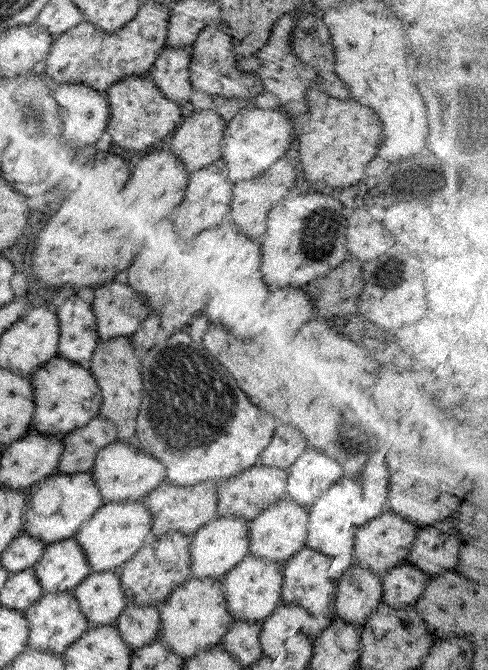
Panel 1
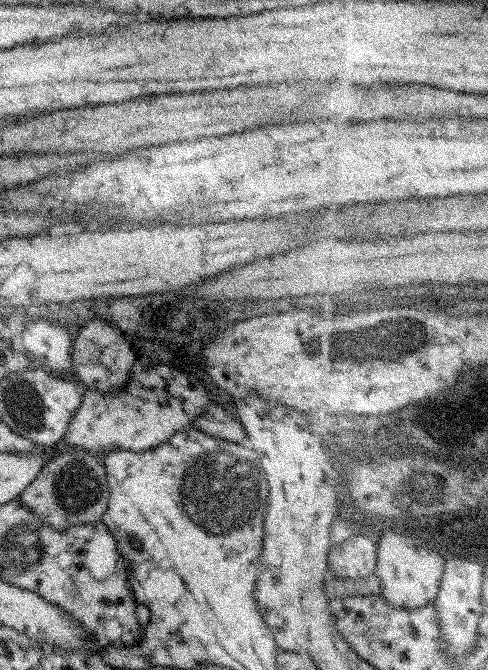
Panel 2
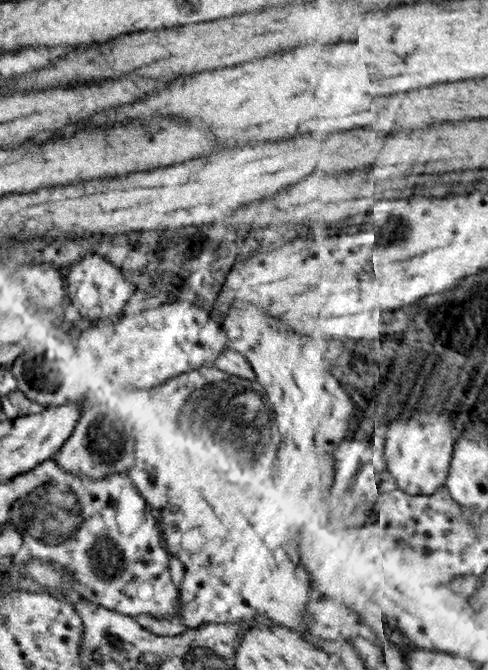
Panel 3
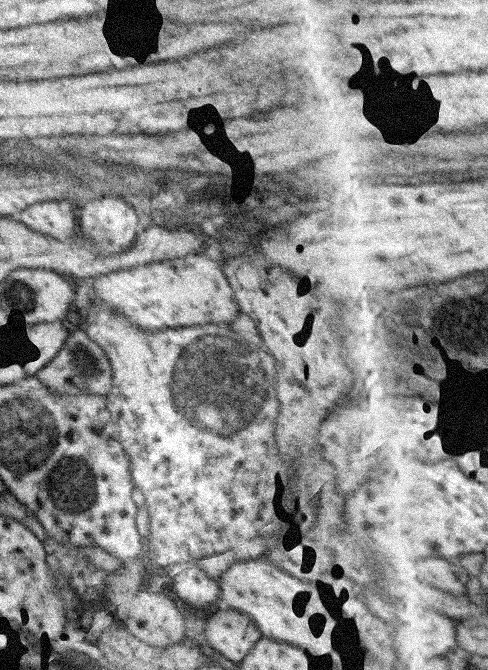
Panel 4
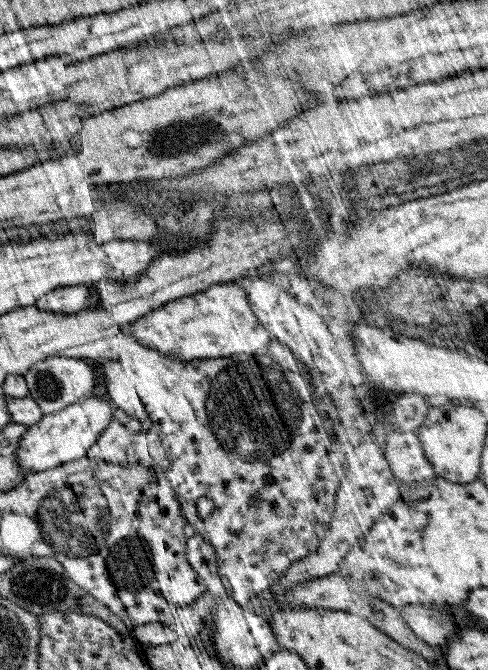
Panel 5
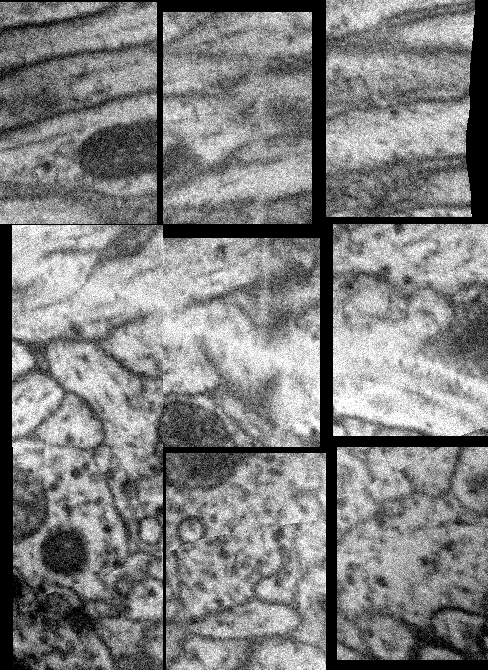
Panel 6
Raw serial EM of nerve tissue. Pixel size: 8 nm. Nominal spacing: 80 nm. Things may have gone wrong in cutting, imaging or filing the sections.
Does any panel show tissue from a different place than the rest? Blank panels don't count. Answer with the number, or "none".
1

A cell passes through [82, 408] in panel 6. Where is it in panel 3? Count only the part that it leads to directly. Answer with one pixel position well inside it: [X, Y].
[101, 445]

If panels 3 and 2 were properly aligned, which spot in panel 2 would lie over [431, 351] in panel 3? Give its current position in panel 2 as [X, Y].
[430, 457]

